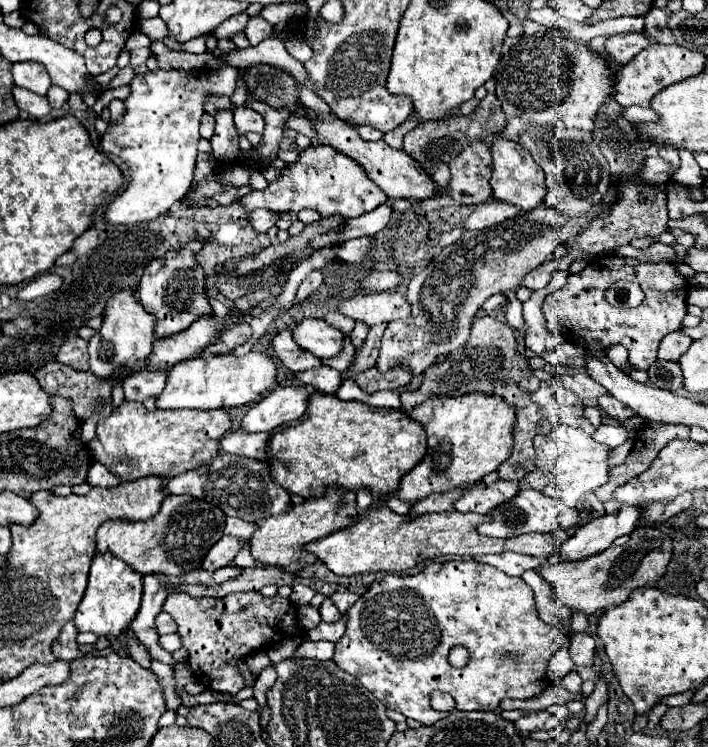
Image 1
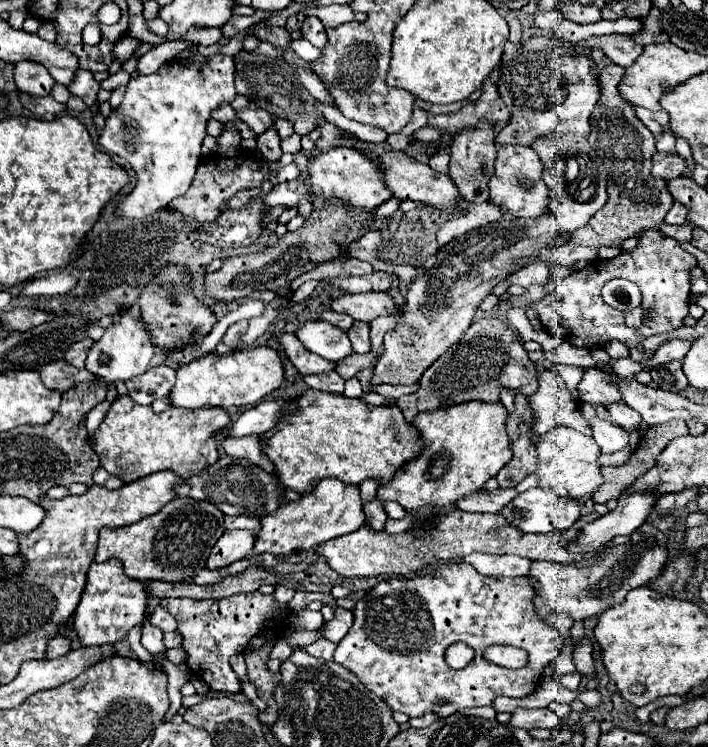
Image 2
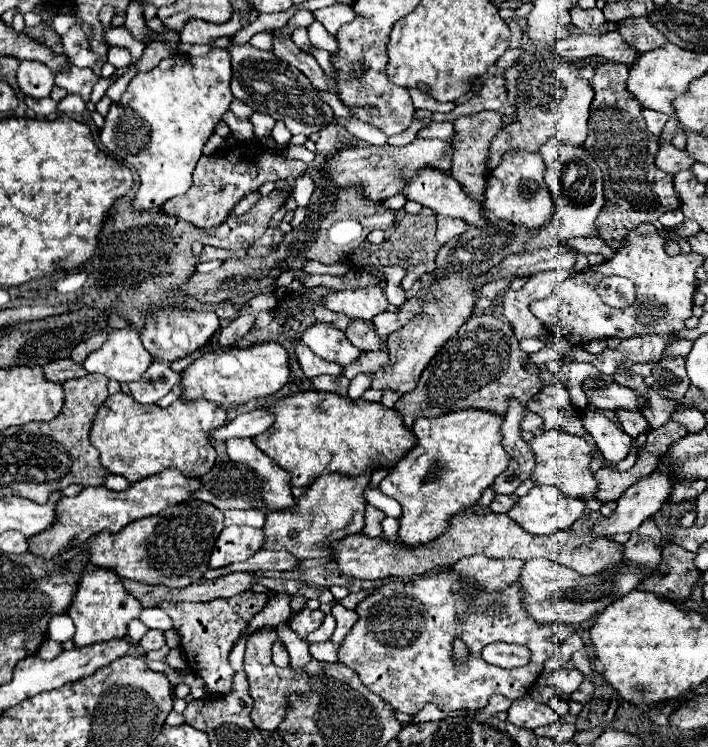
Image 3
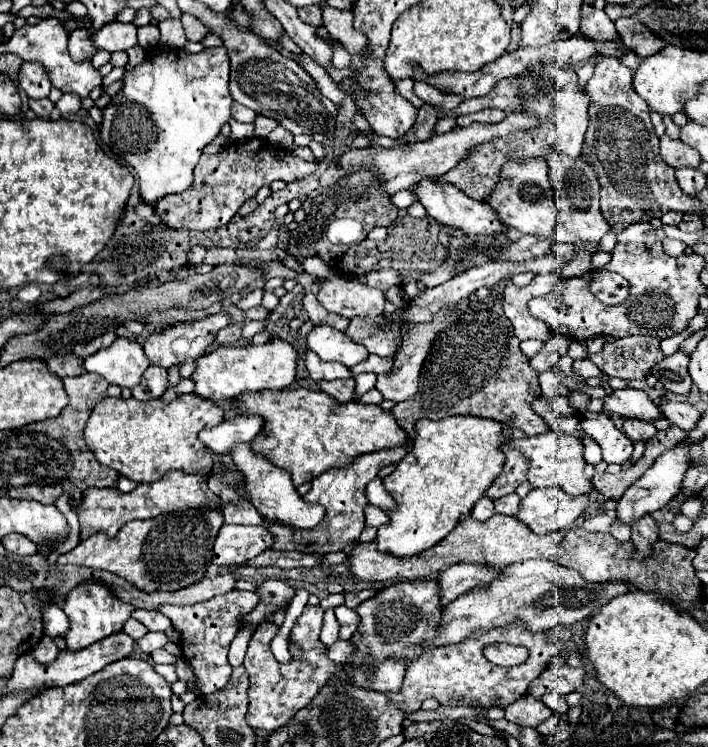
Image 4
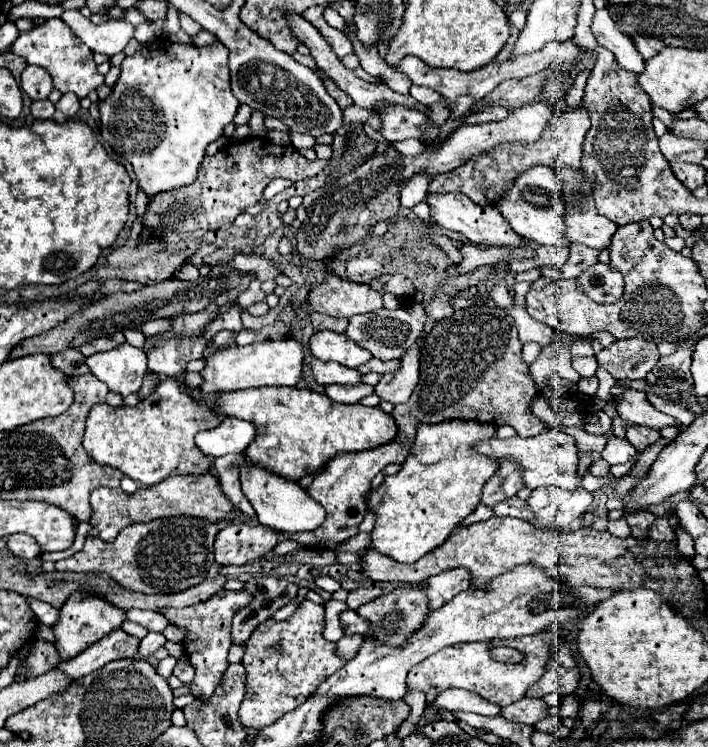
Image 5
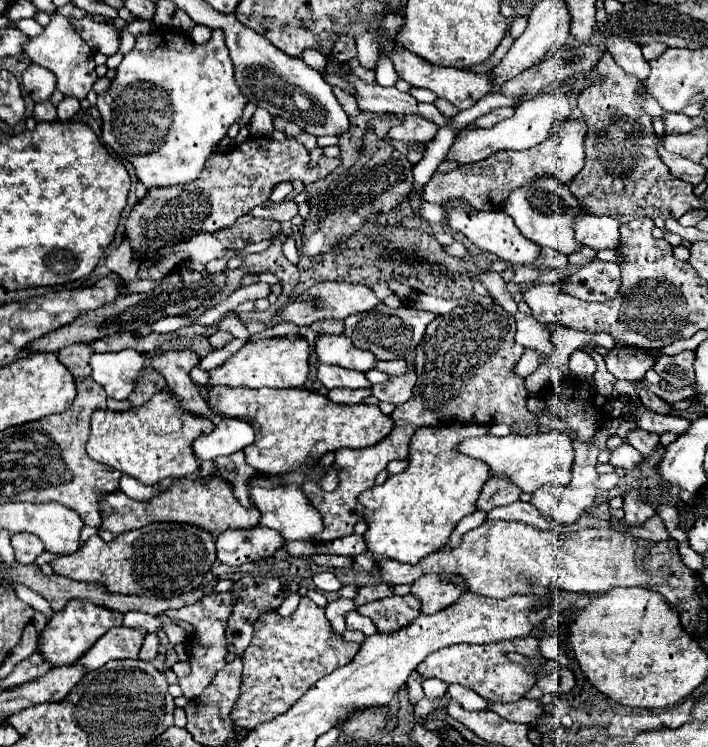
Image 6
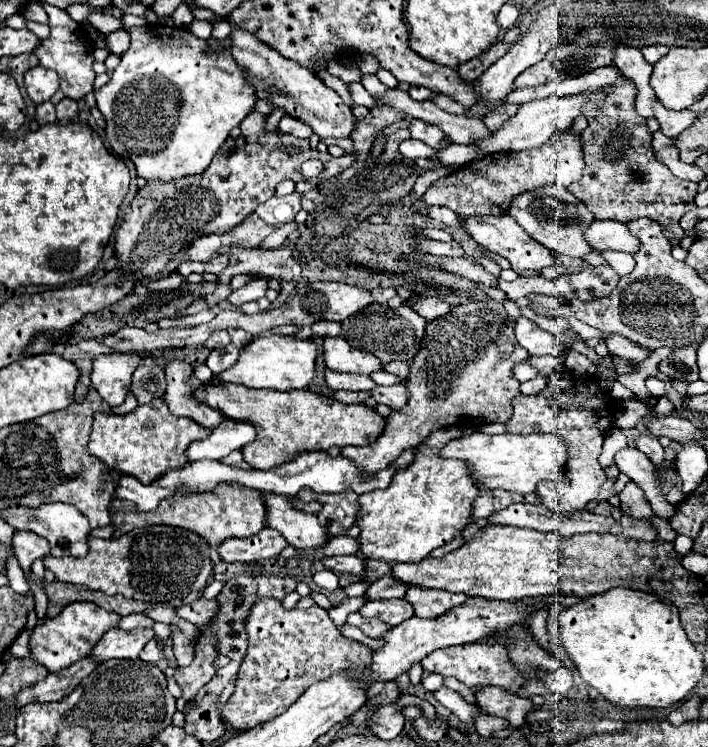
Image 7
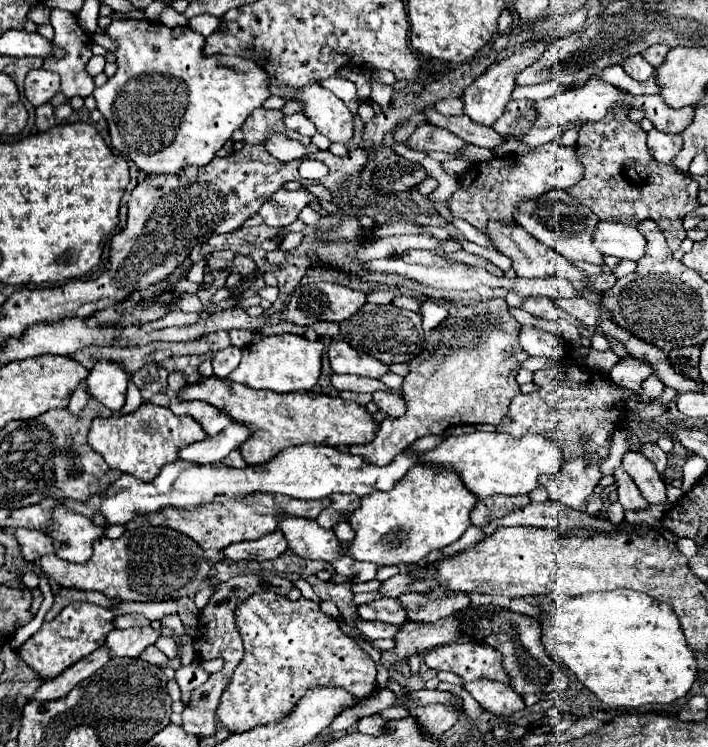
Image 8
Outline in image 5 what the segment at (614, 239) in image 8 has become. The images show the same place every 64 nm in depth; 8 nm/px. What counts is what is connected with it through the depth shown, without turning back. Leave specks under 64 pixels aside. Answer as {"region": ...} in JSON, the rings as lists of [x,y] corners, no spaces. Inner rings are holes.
{"region":[[[558,168],[556,174],[564,184],[564,202],[568,204],[564,220],[564,232],[568,232],[568,240],[596,250],[608,248],[618,226],[610,218],[596,212],[594,200],[590,196],[582,196],[582,192],[590,192],[582,172],[568,172],[568,168]]]}

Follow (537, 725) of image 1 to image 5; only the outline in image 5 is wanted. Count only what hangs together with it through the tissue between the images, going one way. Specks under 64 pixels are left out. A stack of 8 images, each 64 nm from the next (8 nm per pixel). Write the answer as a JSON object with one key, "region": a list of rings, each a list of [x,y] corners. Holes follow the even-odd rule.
{"region":[[[522,698],[510,706],[500,708],[500,714],[510,722],[522,722],[534,726],[538,720],[542,720],[548,714],[548,704],[536,698]]]}

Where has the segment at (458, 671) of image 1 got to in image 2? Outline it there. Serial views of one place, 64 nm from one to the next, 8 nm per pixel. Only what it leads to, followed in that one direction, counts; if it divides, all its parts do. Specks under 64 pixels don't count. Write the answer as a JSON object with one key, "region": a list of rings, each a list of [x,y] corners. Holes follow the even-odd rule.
{"region":[[[460,562],[442,564],[434,572],[416,578],[384,580],[366,592],[352,612],[354,624],[344,640],[340,640],[336,646],[334,662],[354,672],[358,680],[378,698],[382,698],[392,710],[404,712],[408,716],[422,716],[424,712],[432,710],[440,718],[446,718],[462,708],[490,706],[496,696],[524,698],[534,692],[544,666],[548,666],[564,646],[564,636],[552,624],[536,618],[532,608],[532,588],[526,576],[512,580],[486,580],[474,568],[468,568],[468,564]],[[458,640],[466,642],[476,652],[474,660],[462,670],[450,668],[444,660],[448,646]],[[492,644],[524,648],[530,656],[528,666],[520,670],[508,670],[484,660],[482,654]]]}

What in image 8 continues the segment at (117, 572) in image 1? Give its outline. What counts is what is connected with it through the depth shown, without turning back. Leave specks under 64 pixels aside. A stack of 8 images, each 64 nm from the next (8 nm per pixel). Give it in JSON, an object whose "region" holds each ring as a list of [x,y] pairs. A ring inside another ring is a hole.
{"region":[[[72,602],[52,622],[44,622],[42,628],[34,636],[30,636],[28,642],[18,650],[18,656],[38,674],[38,678],[52,680],[68,666],[104,646],[106,636],[112,630],[112,618],[114,614],[108,608],[86,602]]]}

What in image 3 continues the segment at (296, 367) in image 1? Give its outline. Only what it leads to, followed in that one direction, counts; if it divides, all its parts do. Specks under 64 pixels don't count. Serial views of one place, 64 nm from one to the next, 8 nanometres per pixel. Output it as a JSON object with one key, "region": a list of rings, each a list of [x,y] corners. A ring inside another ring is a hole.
{"region":[[[296,342],[294,344],[294,350],[296,350],[296,358],[304,370],[304,374],[308,378],[316,378],[316,376],[322,376],[322,374],[328,374],[328,376],[342,376],[344,368],[340,364],[334,364],[334,362],[326,362],[322,360],[320,356],[316,356],[308,346],[304,346],[302,342]]]}

